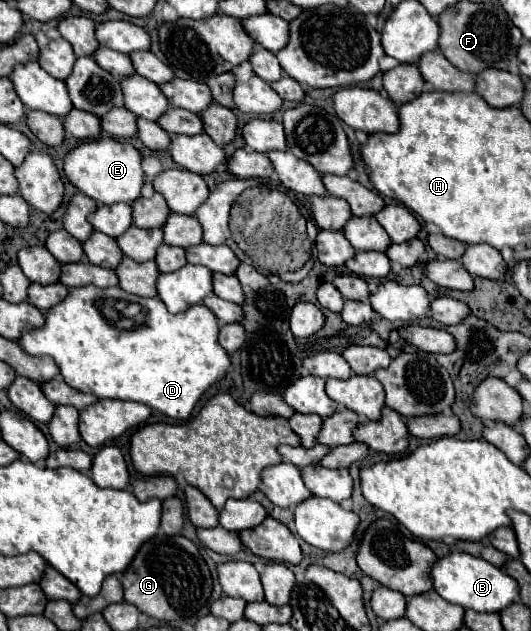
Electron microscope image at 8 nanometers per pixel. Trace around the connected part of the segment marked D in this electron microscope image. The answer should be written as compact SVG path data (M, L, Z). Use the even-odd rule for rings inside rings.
M85 285L69 289L67 299L45 313L43 327L21 333L19 345L31 355L53 357L65 383L77 391L91 393L97 399L127 399L145 403L167 417L185 421L207 387L219 381L231 365L229 355L217 343L217 333L217 319L205 305L193 305L171 315L159 297L147 299L125 293L119 287L101 289Z

